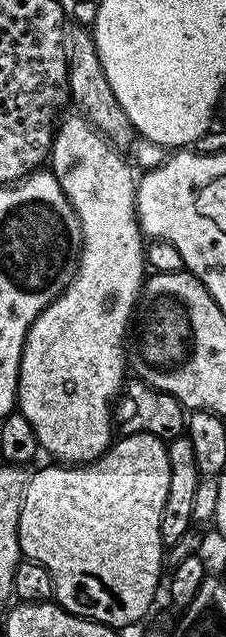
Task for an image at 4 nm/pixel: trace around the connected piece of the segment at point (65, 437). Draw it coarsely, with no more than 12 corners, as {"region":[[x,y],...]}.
{"region":[[84,116],[51,173],[81,225],[16,409],[61,464],[114,441],[147,277],[137,182]]}

